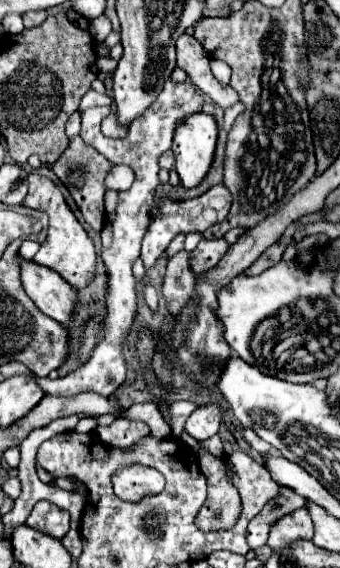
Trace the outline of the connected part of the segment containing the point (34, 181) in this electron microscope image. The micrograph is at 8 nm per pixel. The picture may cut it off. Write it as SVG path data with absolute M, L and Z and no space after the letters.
M36 170L30 172L28 176L28 184L30 184L30 190L28 190L28 196L26 196L26 202L24 206L30 206L30 208L36 208L36 210L42 210L48 214L50 218L50 224L48 224L48 236L46 240L42 242L40 250L36 252L34 256L34 262L42 264L42 266L48 266L50 270L58 272L66 282L70 282L72 286L76 288L84 288L92 276L94 276L94 262L96 262L96 252L94 252L94 242L90 240L90 236L86 234L86 230L82 228L82 224L76 220L76 216L72 214L72 210L68 208L62 192L58 190L58 186L48 180L46 176L40 176Z

